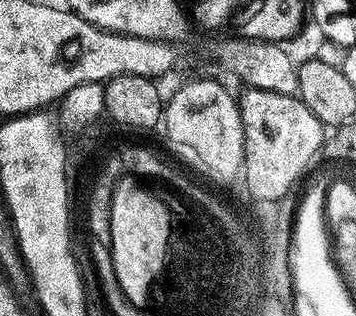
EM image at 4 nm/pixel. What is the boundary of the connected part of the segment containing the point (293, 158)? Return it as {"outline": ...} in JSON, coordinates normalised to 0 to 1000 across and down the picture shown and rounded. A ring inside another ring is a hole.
{"outline":[[[702,278],[680,288],[669,313],[671,364],[683,383],[685,465],[694,475],[691,525],[702,528],[702,582],[716,614],[730,627],[767,627],[775,617],[809,623],[815,604],[840,576],[840,560],[874,525],[874,509],[899,497],[913,446],[913,402],[857,326],[823,297],[792,297],[789,291],[756,291],[753,285],[708,285]]]}

